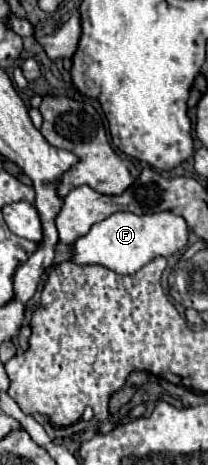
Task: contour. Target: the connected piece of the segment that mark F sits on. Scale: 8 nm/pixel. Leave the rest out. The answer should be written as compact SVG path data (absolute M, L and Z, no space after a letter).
M116 212L96 222L84 236L72 244L70 260L74 264L100 264L118 274L134 274L156 256L170 256L182 250L188 242L188 226L182 218L170 212L136 216L130 212Z

